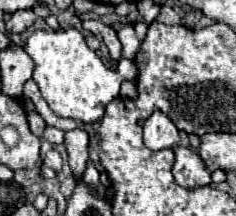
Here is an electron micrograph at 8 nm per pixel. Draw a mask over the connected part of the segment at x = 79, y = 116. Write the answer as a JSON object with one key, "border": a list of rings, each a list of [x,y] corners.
{"border":[[[76,29],[34,31],[26,41],[26,51],[34,59],[34,81],[48,107],[54,115],[80,123],[102,121],[106,105],[120,97],[120,85],[126,80],[135,81],[138,75],[135,63],[128,59],[121,59],[116,70],[108,69]]]}

